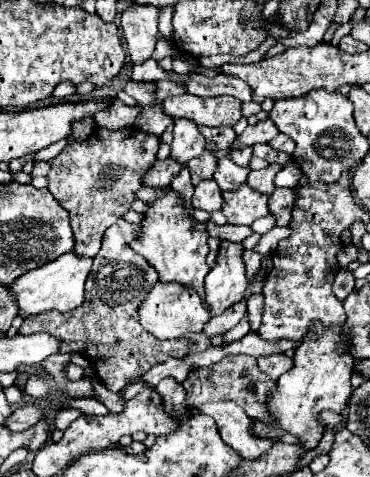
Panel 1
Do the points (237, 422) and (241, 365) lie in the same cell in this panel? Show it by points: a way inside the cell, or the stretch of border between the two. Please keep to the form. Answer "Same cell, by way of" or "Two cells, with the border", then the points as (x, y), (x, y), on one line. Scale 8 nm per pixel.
Two cells, with the border (192, 406), (203, 404), (207, 401), (235, 402), (253, 419)

